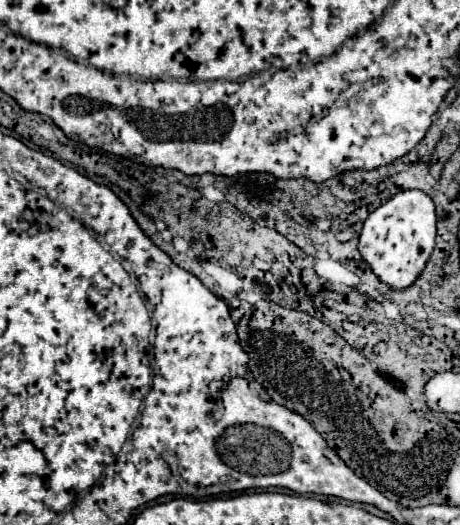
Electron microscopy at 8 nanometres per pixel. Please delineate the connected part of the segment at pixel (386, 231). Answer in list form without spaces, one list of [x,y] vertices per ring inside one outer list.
[[[402,191],[368,215],[358,239],[358,249],[372,273],[390,289],[398,291],[412,287],[424,271],[434,249],[434,237],[436,211],[432,199],[422,191]]]

